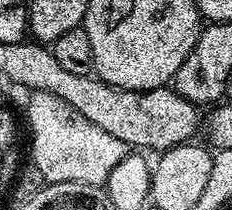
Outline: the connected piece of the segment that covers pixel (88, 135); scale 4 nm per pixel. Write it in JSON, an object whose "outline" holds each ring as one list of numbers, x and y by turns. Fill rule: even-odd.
{"outline":[[32,91,27,100,27,120,31,123,31,157,30,163,41,170,47,184,61,182,81,182,82,184,106,185,109,174,113,174,113,166,121,162,121,158,129,155,129,149,121,138,113,138,113,134,105,134,101,126,93,126,81,114,77,114,63,100,58,100,51,92]]}

